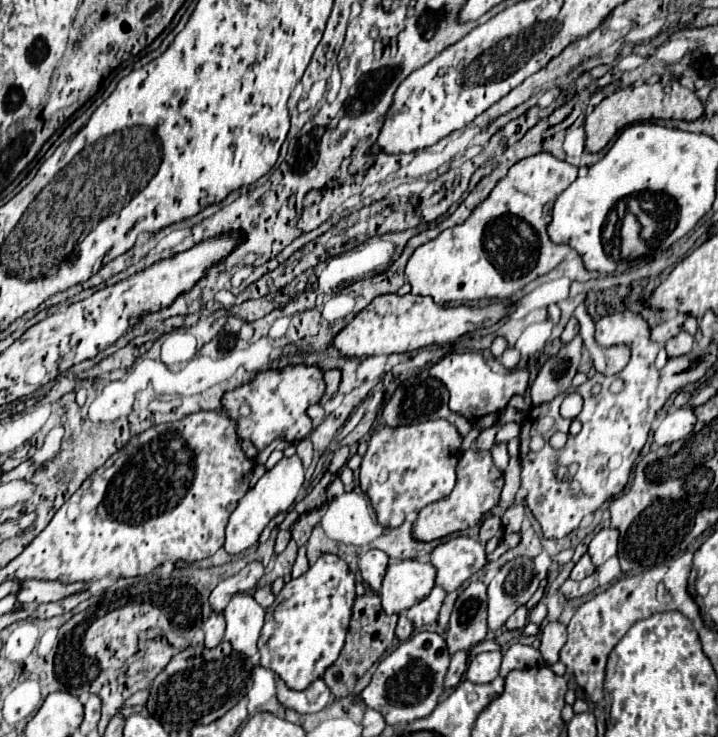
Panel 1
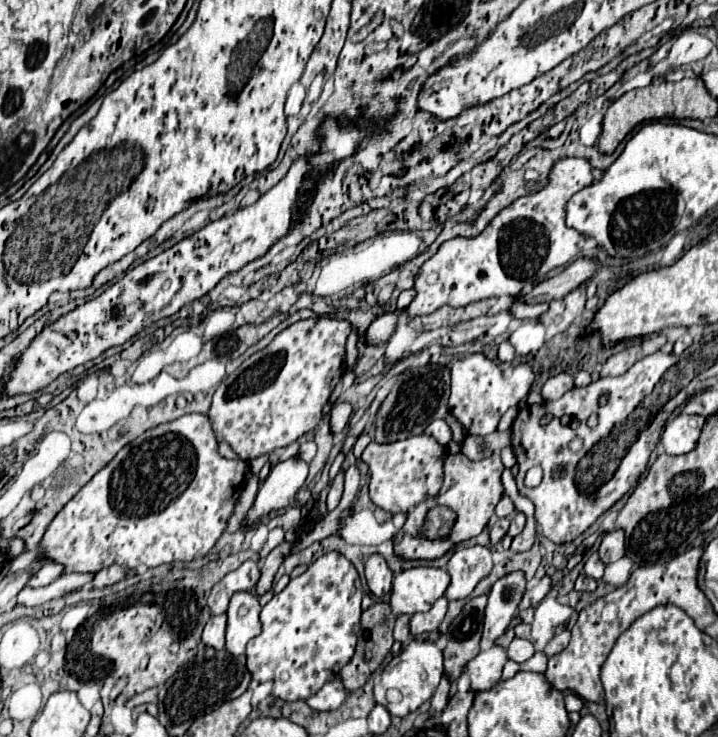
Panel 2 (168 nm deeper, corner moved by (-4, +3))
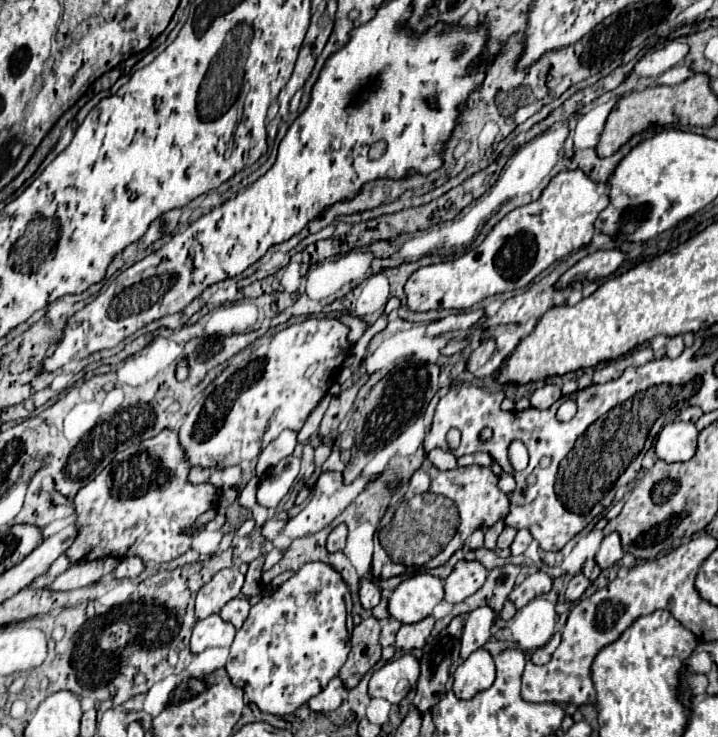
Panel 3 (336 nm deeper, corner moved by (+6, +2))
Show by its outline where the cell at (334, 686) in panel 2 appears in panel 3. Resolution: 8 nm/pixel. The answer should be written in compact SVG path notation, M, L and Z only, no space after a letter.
M334 677L322 693L318 693L308 701L308 707L312 711L334 711L344 701L344 695L346 695L346 687L342 685L342 679Z

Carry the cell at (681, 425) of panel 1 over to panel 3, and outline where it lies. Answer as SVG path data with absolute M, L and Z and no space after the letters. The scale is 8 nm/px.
M674 421L668 423L656 441L656 455L666 463L680 463L688 461L696 453L696 437L698 429L694 423Z

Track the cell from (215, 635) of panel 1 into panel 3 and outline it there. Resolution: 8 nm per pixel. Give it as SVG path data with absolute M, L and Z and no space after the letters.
M208 615L206 619L200 619L194 625L192 639L190 639L190 651L202 653L208 647L230 647L234 639L236 629L232 623L222 621L220 615Z

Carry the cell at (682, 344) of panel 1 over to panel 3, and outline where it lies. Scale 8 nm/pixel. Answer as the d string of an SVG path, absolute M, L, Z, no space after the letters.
M682 335L672 337L672 339L668 341L668 345L666 345L666 355L668 355L670 359L676 359L682 351L684 351L684 341L682 341Z

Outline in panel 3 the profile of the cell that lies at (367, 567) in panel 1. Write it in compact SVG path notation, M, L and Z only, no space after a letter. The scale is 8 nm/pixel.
M362 579L360 583L360 603L364 609L372 609L380 603L380 589L370 581L370 579Z

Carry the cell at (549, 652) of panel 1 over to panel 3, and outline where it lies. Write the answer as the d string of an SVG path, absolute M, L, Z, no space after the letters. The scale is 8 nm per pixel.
M554 633L552 639L550 639L544 647L540 647L540 649L534 651L534 655L532 655L530 661L532 661L534 665L544 665L544 663L548 663L550 657L552 657L552 653L556 651L558 645L560 645L560 633Z

